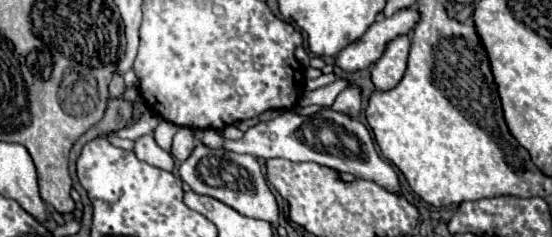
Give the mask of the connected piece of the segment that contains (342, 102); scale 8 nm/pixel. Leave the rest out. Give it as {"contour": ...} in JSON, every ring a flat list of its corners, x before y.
{"contour":[[348,86,346,90,338,94,336,102,332,104,334,110,346,112,350,116,358,116,360,106,362,106,362,88,360,86]]}

